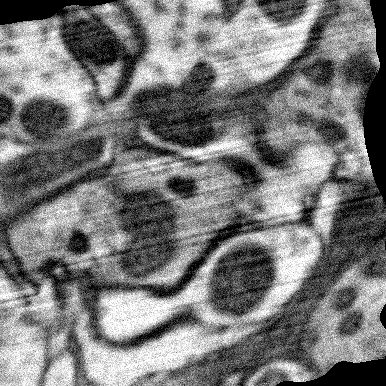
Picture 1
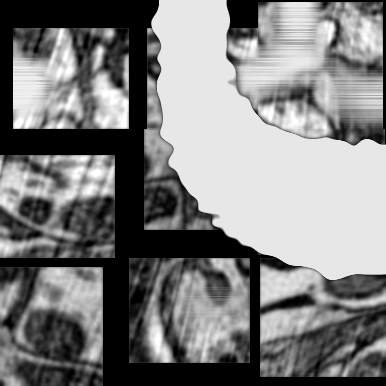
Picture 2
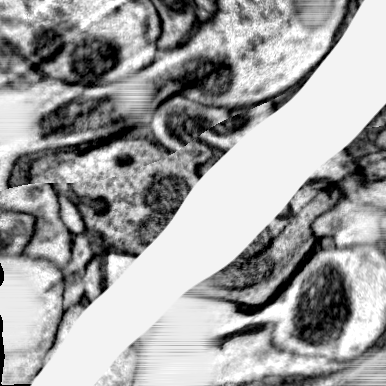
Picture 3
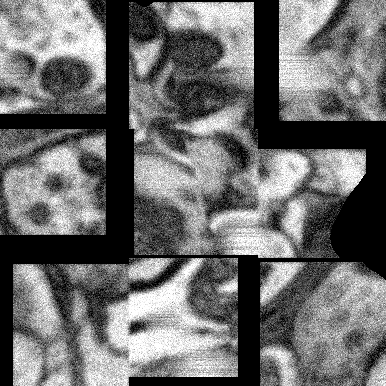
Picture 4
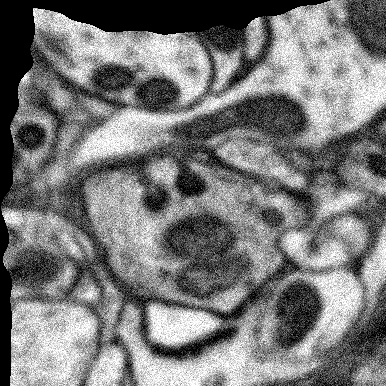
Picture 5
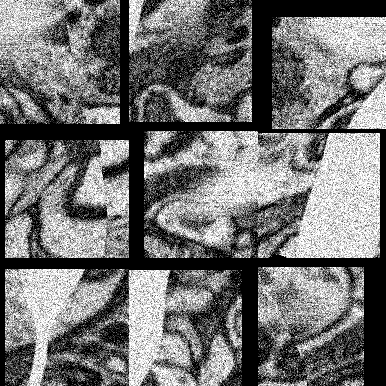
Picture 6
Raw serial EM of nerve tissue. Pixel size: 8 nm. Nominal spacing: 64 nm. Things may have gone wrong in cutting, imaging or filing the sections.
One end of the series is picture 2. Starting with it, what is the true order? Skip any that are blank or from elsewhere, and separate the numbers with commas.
2, 4, 1, 3, 6, 5

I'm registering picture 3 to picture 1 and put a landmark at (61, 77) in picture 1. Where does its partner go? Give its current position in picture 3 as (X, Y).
(127, 15)

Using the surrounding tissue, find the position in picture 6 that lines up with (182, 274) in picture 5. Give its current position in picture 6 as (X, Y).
(102, 75)

